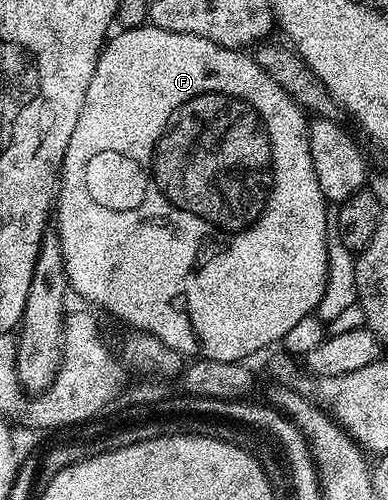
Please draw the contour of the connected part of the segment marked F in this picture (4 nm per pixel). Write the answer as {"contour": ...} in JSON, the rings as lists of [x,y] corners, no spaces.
{"contour":[[[152,26],[140,28],[127,28],[116,33],[112,39],[101,49],[101,57],[97,59],[95,74],[91,74],[91,86],[87,86],[87,98],[83,102],[83,110],[79,110],[79,122],[75,122],[75,131],[71,134],[71,142],[67,142],[67,154],[61,163],[61,175],[59,187],[55,197],[55,231],[59,242],[63,246],[63,262],[65,273],[69,279],[69,287],[74,293],[78,292],[85,300],[98,304],[105,312],[110,312],[117,320],[129,324],[130,329],[138,332],[146,332],[159,342],[171,346],[171,350],[179,350],[185,358],[204,358],[218,360],[219,362],[245,362],[256,352],[269,348],[272,344],[280,345],[284,341],[287,330],[296,326],[299,321],[318,311],[318,304],[323,298],[324,286],[328,281],[328,238],[325,225],[327,201],[323,190],[319,190],[319,178],[315,178],[315,166],[311,162],[311,146],[309,145],[309,120],[302,108],[286,94],[267,74],[263,74],[252,55],[236,48],[224,48],[207,38],[199,38],[195,34],[183,34],[172,32]]]}

